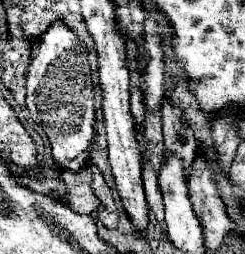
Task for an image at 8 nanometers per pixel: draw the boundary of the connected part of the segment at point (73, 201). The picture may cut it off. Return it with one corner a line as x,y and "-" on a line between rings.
83,167
77,175
73,175
73,171
63,171
61,173
61,179
65,183
67,205
75,213
93,215
93,211
99,207
99,203
97,203
97,197
93,195
91,175
89,175
87,167

